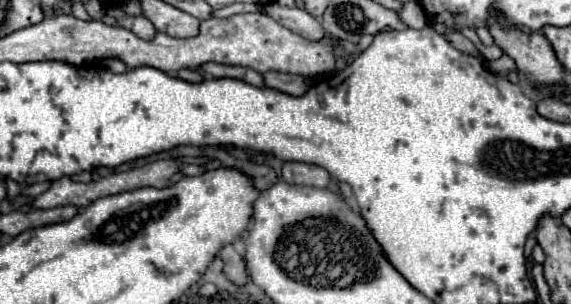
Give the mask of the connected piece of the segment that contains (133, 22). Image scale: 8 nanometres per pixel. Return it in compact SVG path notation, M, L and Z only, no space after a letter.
M145 16L129 18L127 24L123 22L123 26L127 26L135 36L139 36L139 38L143 38L143 40L151 40L151 38L155 36L155 28L153 28L153 24L151 24Z

